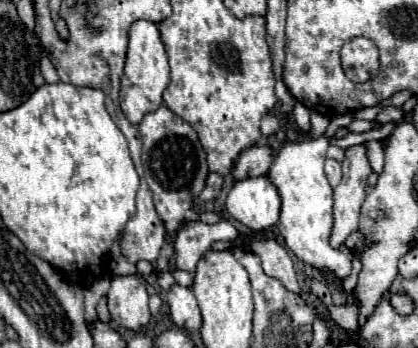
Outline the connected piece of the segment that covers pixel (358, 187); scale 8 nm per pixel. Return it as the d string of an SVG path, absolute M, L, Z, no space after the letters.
M353 146L345 150L343 160L343 180L335 188L335 204L333 204L333 230L331 230L331 246L341 248L347 236L357 230L361 204L365 200L365 180L371 174L371 166L365 156L365 146Z

